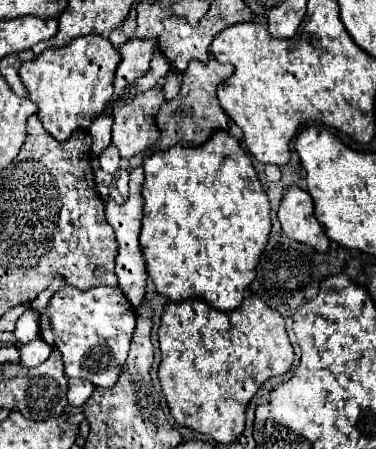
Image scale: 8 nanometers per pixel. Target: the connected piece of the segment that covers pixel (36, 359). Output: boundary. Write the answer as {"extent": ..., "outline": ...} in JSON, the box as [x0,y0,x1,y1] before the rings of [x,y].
{"extent":[17,338,53,368],"outline":[[[35,338],[35,340],[27,342],[27,344],[17,344],[17,350],[21,354],[19,364],[25,366],[25,368],[35,368],[35,366],[43,364],[49,358],[53,348],[49,348],[49,344],[45,344],[45,340]]]}

